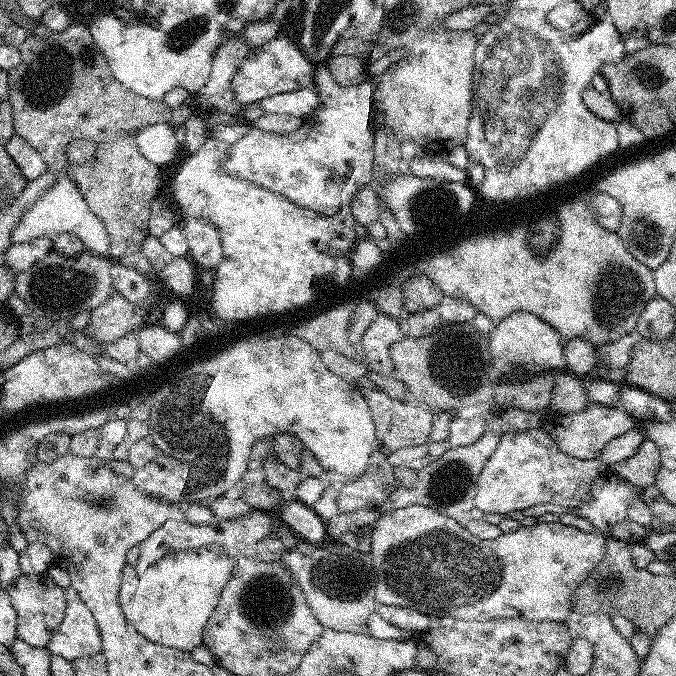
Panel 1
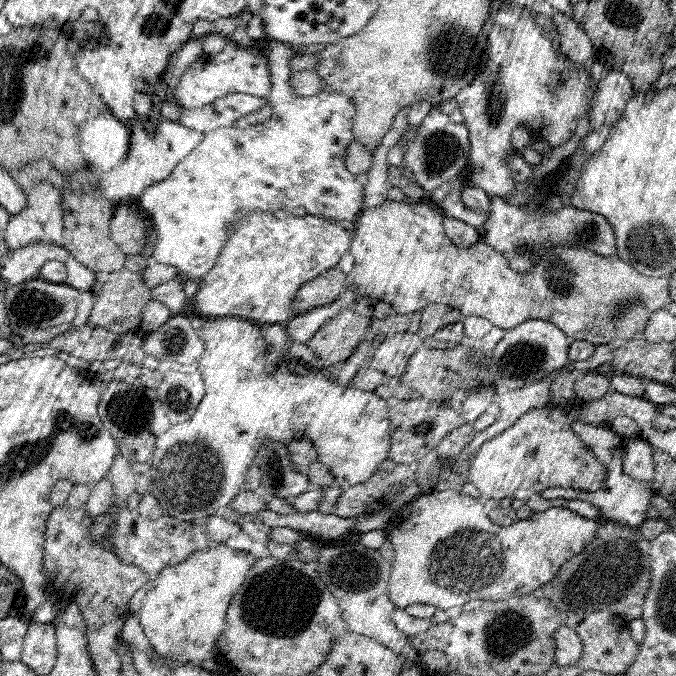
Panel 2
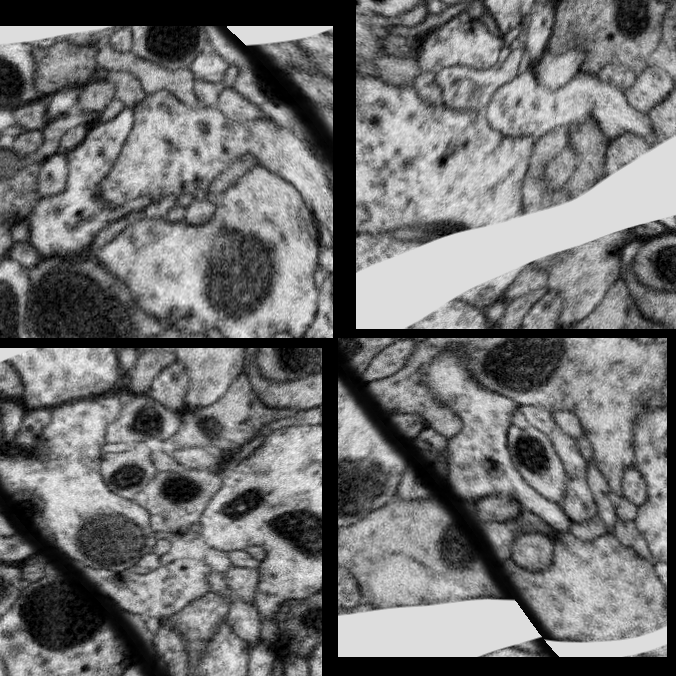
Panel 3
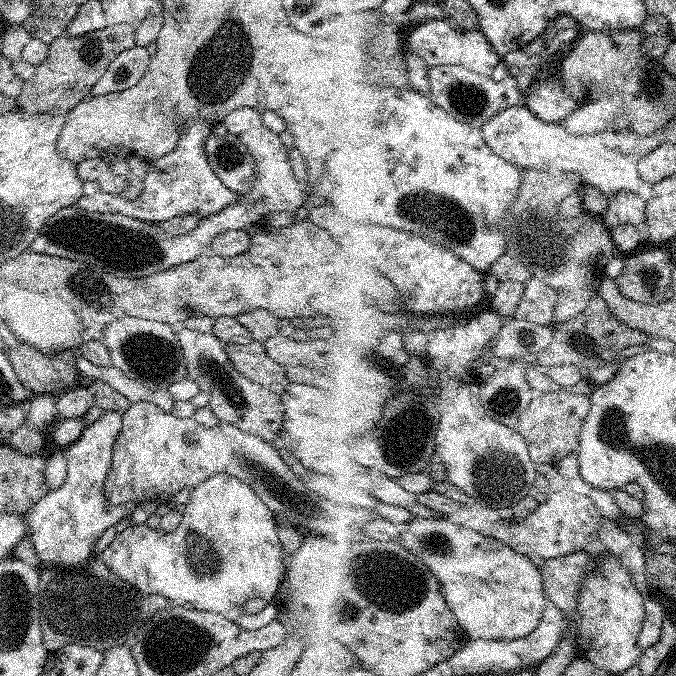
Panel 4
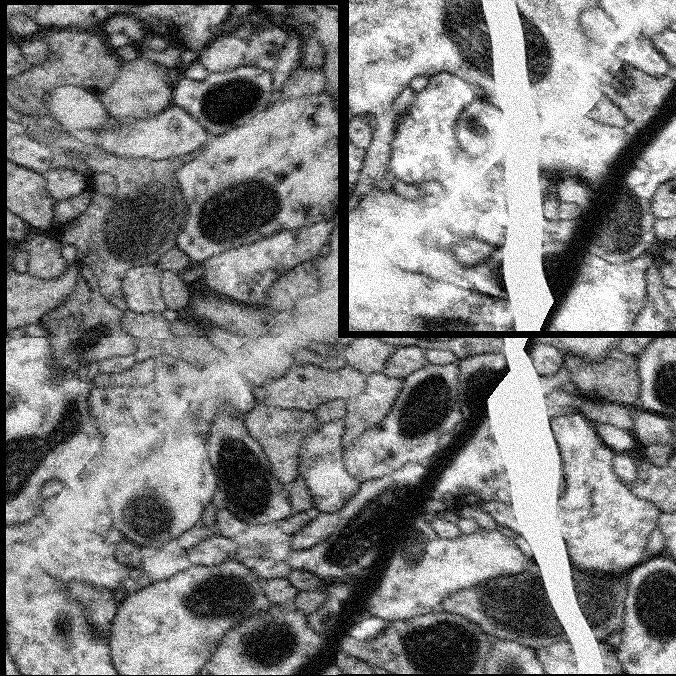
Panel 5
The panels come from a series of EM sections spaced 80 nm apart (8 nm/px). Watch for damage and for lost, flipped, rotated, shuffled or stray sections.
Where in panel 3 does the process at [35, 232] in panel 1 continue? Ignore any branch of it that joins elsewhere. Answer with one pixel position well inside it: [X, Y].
[520, 104]

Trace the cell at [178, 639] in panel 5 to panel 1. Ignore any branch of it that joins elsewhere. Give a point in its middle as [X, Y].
[169, 602]

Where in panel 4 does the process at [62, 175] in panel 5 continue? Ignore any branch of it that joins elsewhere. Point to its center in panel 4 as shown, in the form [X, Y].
[624, 208]

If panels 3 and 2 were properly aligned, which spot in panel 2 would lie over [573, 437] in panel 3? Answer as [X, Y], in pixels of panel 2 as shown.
[404, 122]

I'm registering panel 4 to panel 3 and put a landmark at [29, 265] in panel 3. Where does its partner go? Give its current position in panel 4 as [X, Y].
[34, 564]

